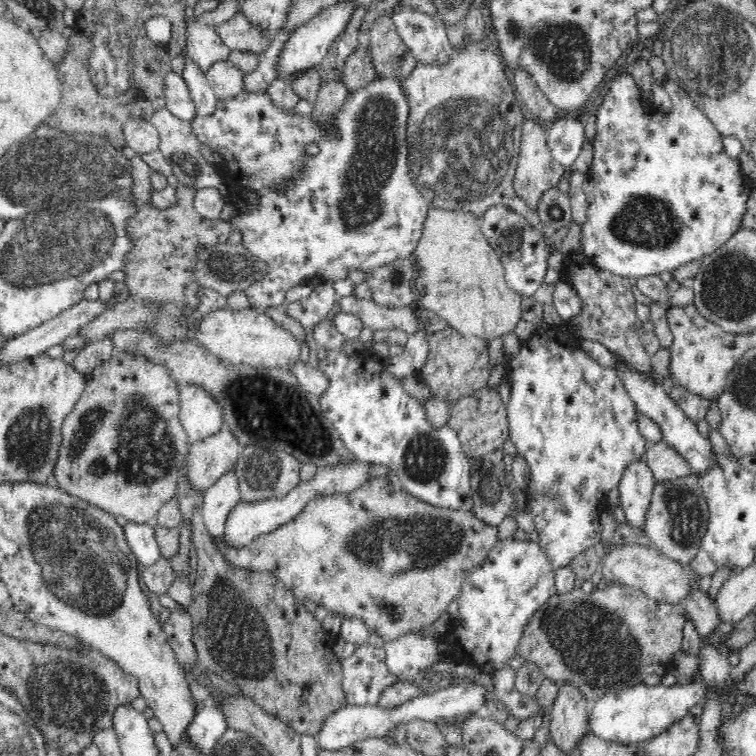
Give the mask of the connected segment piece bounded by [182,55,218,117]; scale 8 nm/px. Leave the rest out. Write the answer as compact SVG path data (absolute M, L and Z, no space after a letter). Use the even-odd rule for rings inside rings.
M186 55L187 61L185 68L182 71L182 77L188 85L193 102L195 103L195 110L198 115L208 117L216 111L218 98L214 94L212 87L208 84L208 79L205 74L196 66L195 62Z

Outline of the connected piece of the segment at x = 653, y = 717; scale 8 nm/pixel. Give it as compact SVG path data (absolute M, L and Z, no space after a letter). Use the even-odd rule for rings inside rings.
M698 676L684 685L648 686L644 683L608 693L591 703L588 728L598 738L610 743L632 744L650 740L664 732L670 725L678 722L689 713L690 708L701 704L709 688Z

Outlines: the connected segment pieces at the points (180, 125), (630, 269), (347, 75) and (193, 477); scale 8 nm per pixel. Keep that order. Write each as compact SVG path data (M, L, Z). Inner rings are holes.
M166 107L156 110L150 122L159 132L159 150L168 163L172 165L172 174L176 176L180 185L188 185L196 188L196 190L212 187L218 189L223 196L230 194L229 183L221 174L216 173L200 154L200 147L198 147L200 143L199 138L192 130L192 125L189 122L174 116Z
M620 74L612 84L604 98L604 104L598 110L598 122L596 122L596 140L593 140L593 159L589 168L589 179L594 188L595 196L592 204L589 205L589 212L586 222L581 224L581 252L586 258L590 258L598 267L608 270L610 273L624 275L631 280L644 276L659 275L660 272L676 270L678 266L692 262L696 258L702 258L718 250L726 244L730 237L741 228L742 215L746 212L748 200L748 180L740 170L738 158L732 159L724 152L722 146L723 135L721 135L710 119L702 113L702 110L687 96L685 91L678 86L677 82L670 76L662 81L672 100L672 110L667 114L655 113L642 99L642 91L636 86L634 78L630 74Z
M359 45L346 58L340 80L352 93L354 90L360 90L362 86L368 86L377 75L369 53L369 47Z
M223 426L209 438L190 444L184 463L186 481L192 489L204 494L220 476L235 468L241 450L242 446L228 426Z

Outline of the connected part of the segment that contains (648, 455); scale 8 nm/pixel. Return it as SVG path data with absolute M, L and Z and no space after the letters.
M665 441L648 444L644 459L653 472L655 482L666 482L692 474L686 459Z

